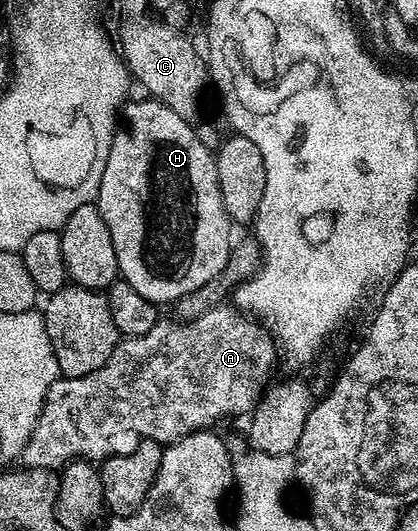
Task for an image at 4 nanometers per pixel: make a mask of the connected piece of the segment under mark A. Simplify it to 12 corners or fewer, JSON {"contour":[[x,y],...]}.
{"contour":[[239,309],[158,321],[50,384],[55,471],[251,415],[278,346]]}

